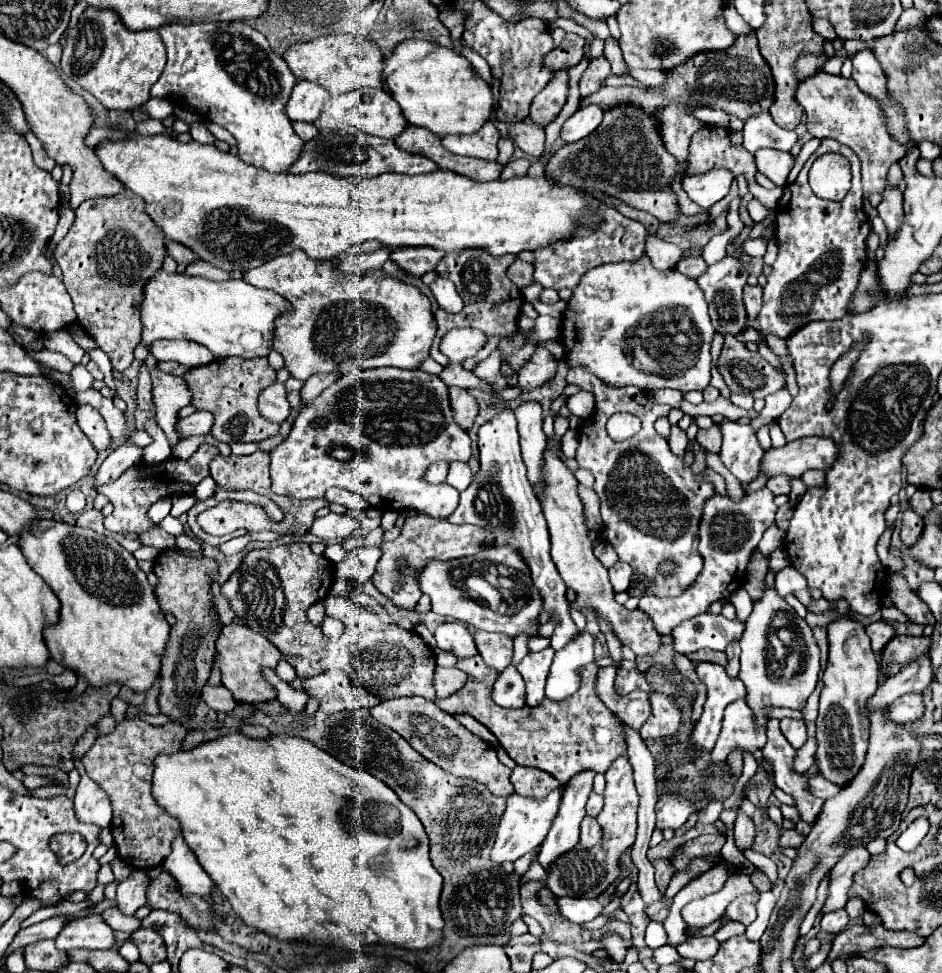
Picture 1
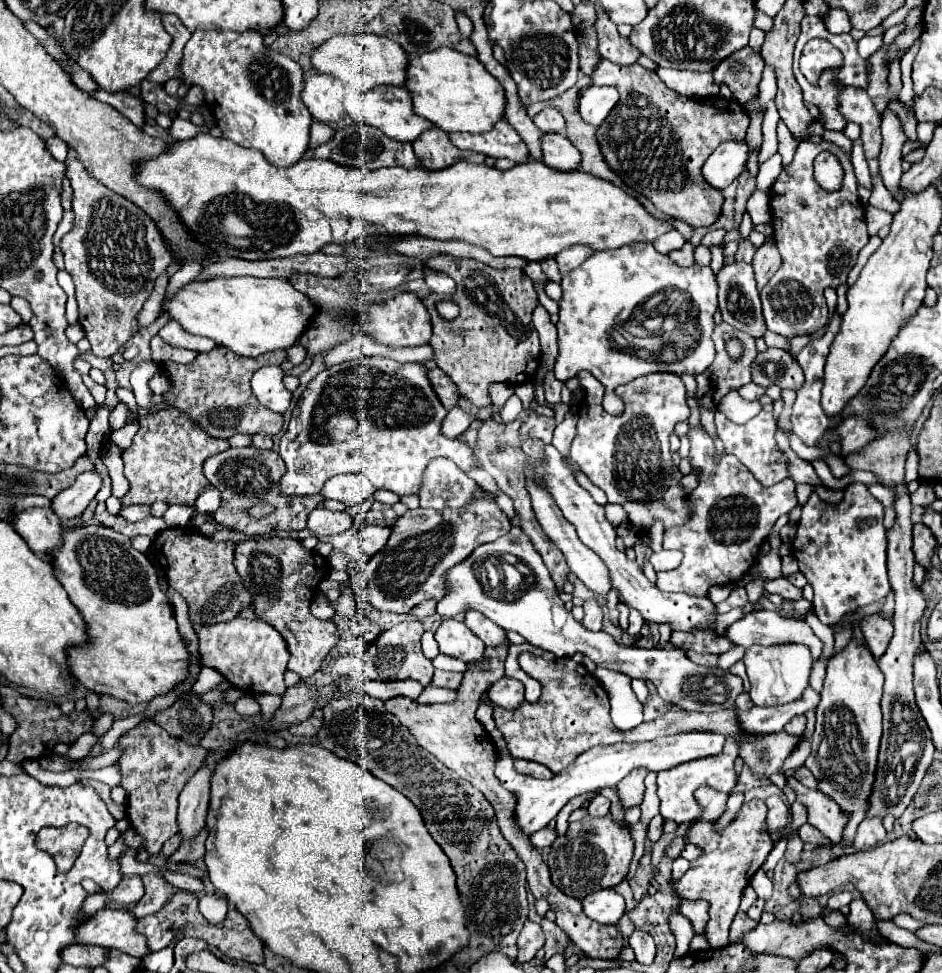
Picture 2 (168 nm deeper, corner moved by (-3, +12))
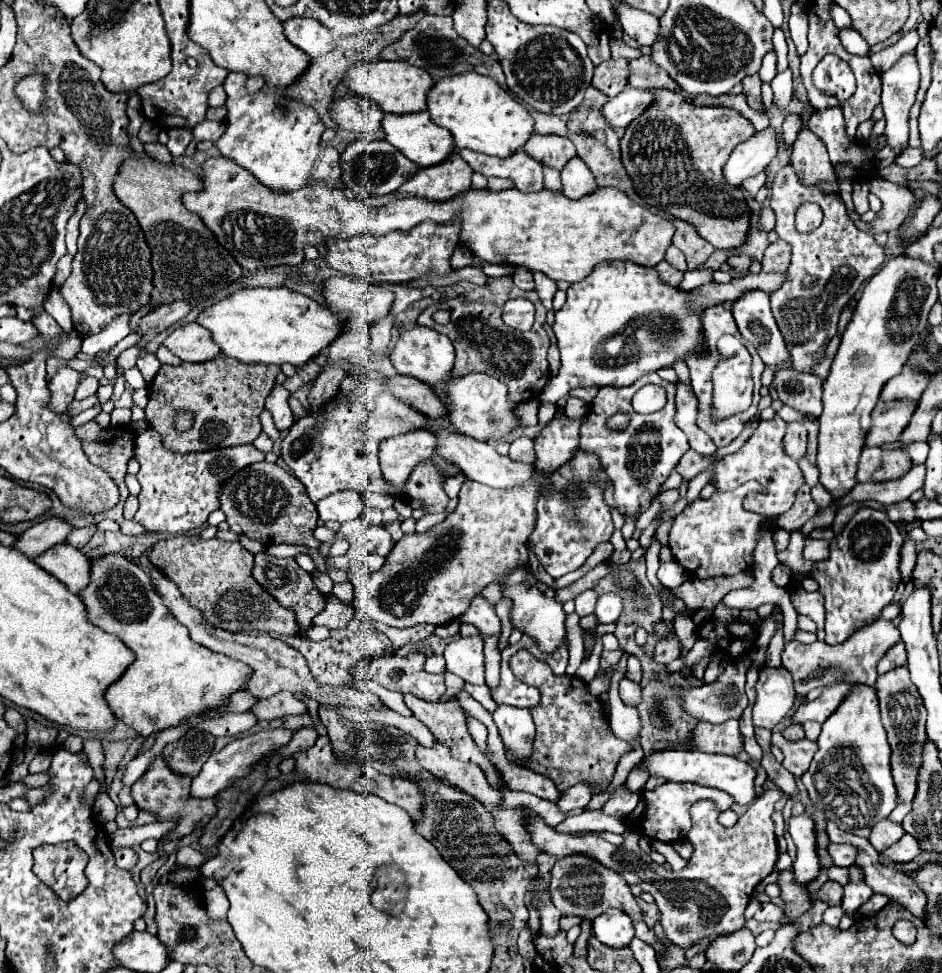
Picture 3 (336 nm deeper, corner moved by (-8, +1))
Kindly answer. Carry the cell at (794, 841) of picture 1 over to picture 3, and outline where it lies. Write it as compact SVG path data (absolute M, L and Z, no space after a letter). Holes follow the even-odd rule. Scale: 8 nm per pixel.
M831 843L829 845L829 853L831 853L831 857L833 857L837 867L851 867L851 865L855 865L857 847L853 847L853 845L847 845L847 843L845 845L835 845L835 843Z

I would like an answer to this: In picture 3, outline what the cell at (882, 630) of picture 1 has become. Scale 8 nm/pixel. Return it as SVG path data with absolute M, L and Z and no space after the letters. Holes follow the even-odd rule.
M899 643L899 645L893 645L887 655L883 657L883 661L879 661L877 665L877 673L887 673L889 669L895 669L895 667L901 667L907 663L907 651L905 651L905 645Z

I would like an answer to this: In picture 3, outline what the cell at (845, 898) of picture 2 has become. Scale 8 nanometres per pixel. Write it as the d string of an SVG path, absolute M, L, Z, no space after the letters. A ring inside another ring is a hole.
M859 881L859 883L851 883L845 887L845 897L843 897L843 909L851 915L853 911L857 911L869 897L873 895L871 887L865 883L865 881Z

